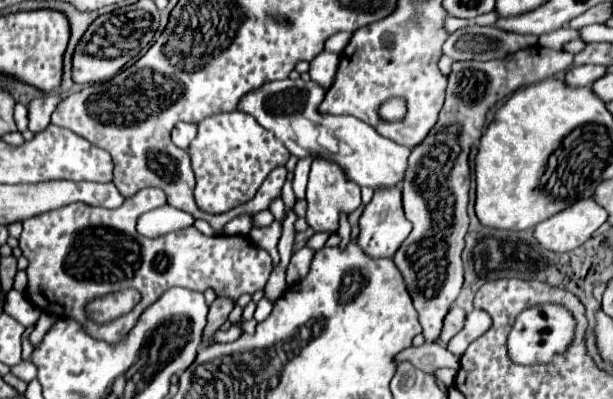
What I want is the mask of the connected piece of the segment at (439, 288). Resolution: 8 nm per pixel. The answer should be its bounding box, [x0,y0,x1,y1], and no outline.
[395,46,573,342]

